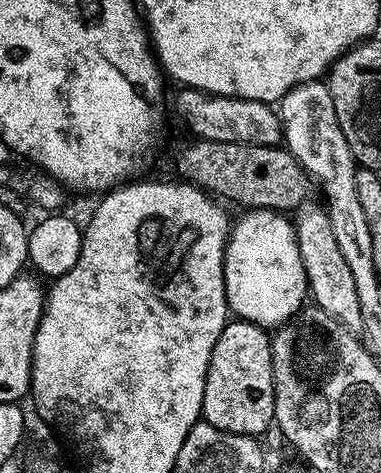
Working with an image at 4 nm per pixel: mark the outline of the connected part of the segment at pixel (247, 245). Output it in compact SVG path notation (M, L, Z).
M249 209L241 214L243 215L238 221L236 218L232 222L229 240L225 242L223 279L229 312L234 318L250 321L262 327L280 327L301 312L309 291L309 280L305 274L303 259L299 255L294 222L284 212L273 209Z

